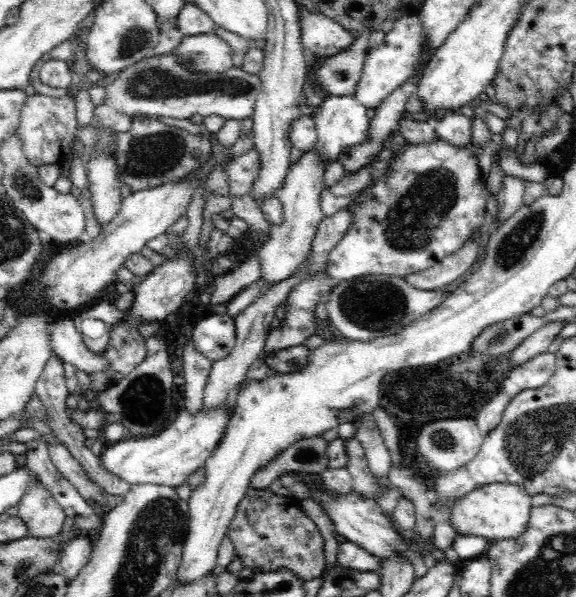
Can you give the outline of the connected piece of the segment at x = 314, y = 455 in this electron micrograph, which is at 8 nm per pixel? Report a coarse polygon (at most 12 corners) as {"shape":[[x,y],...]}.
{"shape":[[321,436],[293,443],[250,479],[248,491],[268,489],[289,472],[327,470]]}

